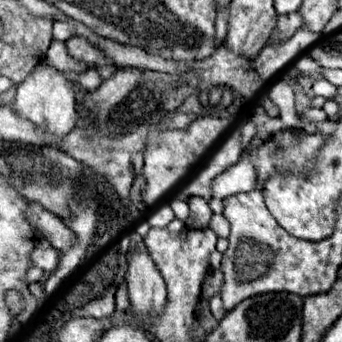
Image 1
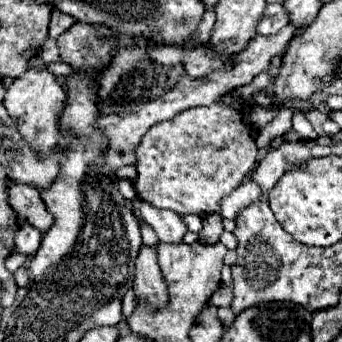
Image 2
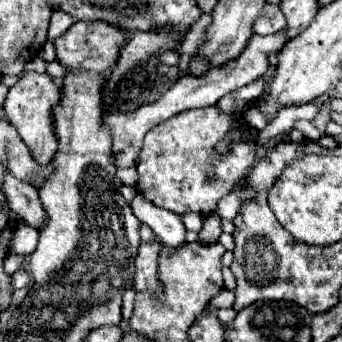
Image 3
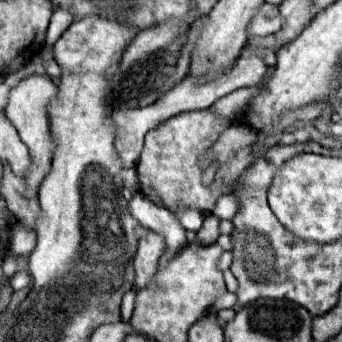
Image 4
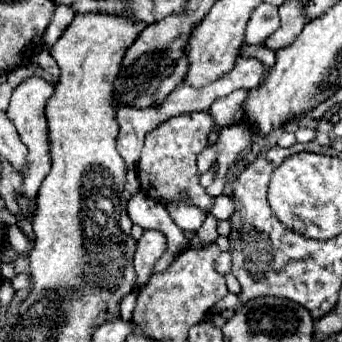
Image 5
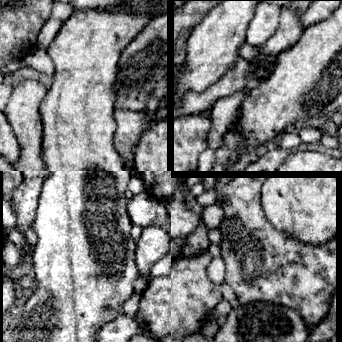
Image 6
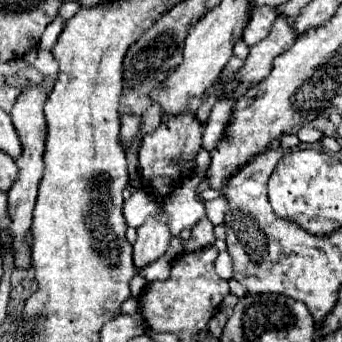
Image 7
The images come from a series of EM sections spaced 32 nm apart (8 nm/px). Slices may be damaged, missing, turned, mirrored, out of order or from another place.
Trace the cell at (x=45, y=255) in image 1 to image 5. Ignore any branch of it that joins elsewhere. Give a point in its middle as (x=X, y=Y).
(x=22, y=245)

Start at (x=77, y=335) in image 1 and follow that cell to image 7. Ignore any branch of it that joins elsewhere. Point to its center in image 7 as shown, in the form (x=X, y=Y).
(x=114, y=337)

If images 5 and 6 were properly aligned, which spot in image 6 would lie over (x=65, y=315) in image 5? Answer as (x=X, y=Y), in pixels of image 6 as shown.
(x=67, y=315)

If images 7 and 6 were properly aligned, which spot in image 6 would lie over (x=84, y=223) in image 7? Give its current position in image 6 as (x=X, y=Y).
(x=86, y=223)

